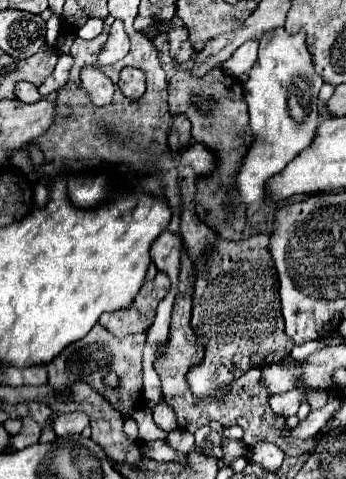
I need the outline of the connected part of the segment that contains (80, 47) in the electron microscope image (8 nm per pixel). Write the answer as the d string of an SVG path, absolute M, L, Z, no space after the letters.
M108 25L104 27L102 35L98 35L96 39L84 41L84 39L76 39L72 43L70 55L74 55L74 65L70 69L70 79L78 79L78 69L84 65L96 65L98 61L98 53L102 51L102 45L108 39Z

